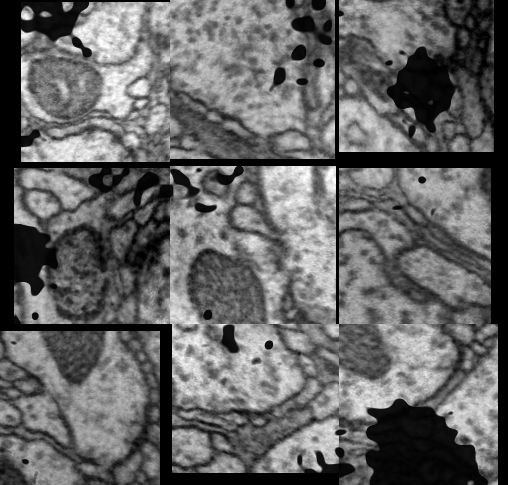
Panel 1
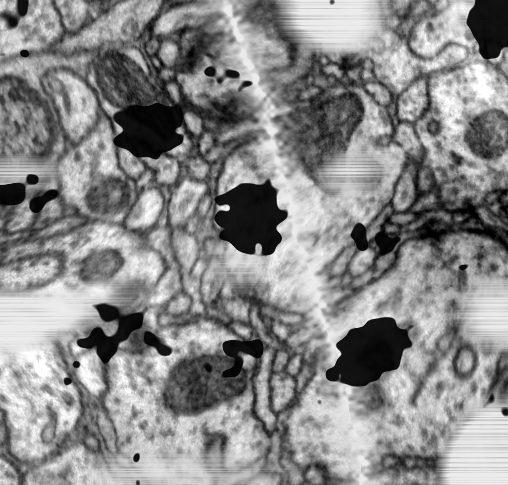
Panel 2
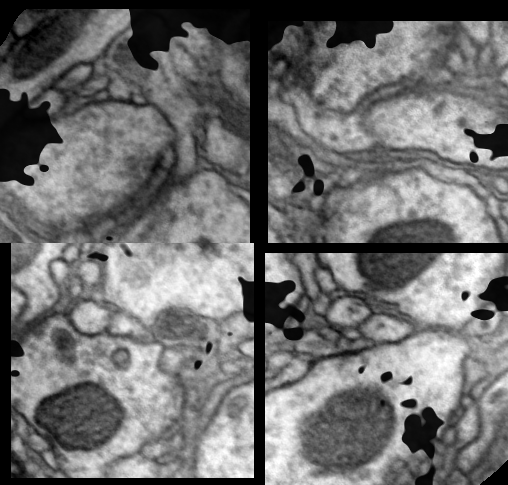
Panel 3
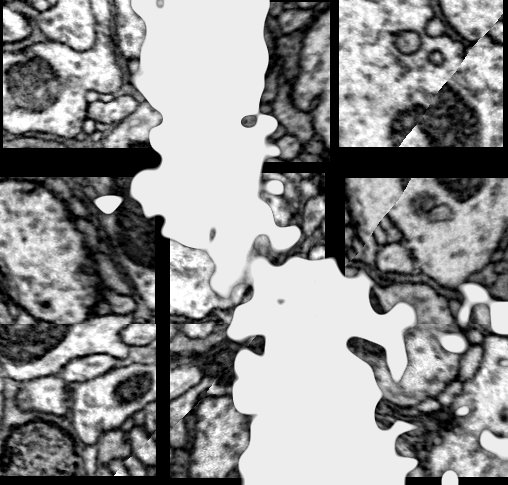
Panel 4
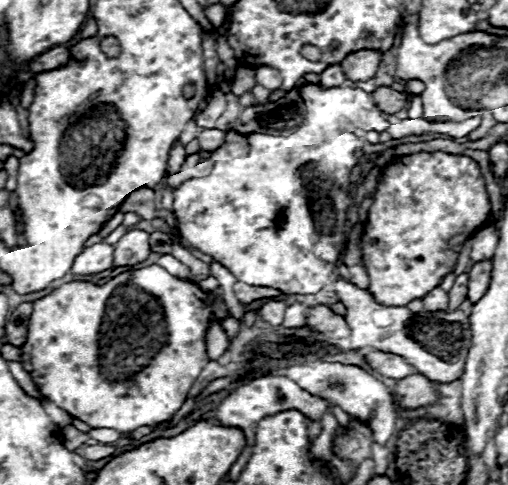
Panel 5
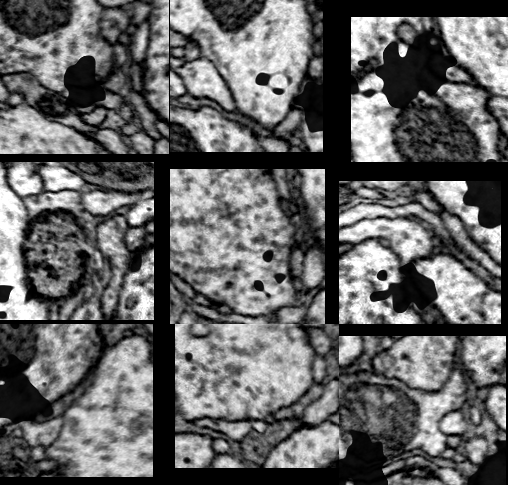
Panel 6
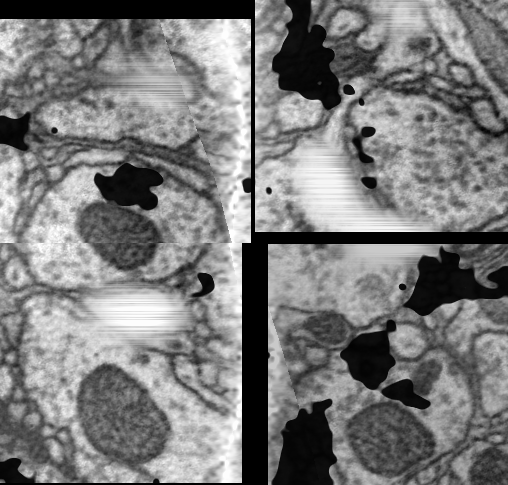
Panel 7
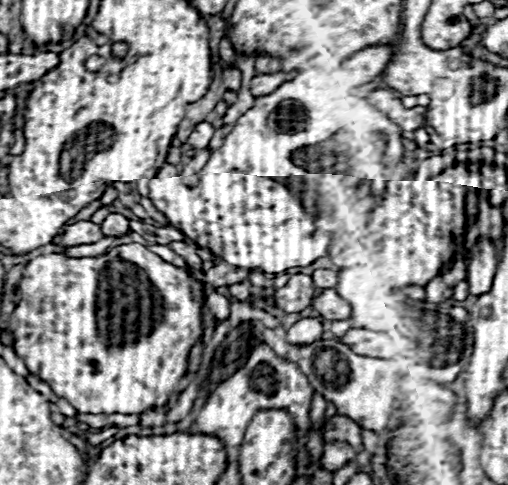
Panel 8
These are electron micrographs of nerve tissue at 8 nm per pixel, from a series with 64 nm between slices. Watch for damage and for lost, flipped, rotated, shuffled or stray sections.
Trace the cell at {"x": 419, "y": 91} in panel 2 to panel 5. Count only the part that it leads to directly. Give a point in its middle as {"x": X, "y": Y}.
{"x": 360, "y": 66}

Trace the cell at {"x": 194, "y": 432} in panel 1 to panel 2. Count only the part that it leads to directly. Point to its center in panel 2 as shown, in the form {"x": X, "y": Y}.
{"x": 166, "y": 171}

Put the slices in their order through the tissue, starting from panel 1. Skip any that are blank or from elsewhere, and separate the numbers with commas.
1, 6, 7, 3, 5, 4, 8, 2

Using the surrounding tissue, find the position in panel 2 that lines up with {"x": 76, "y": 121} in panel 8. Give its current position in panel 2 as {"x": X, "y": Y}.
{"x": 406, "y": 392}

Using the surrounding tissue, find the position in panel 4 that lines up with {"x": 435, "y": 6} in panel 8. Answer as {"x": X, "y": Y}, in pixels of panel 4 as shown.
{"x": 84, "y": 4}

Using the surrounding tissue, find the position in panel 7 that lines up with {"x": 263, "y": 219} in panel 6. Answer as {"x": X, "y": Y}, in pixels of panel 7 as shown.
{"x": 398, "y": 183}

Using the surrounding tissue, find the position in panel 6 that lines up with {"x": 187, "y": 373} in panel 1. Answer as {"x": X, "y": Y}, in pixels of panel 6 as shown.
{"x": 196, "y": 377}

